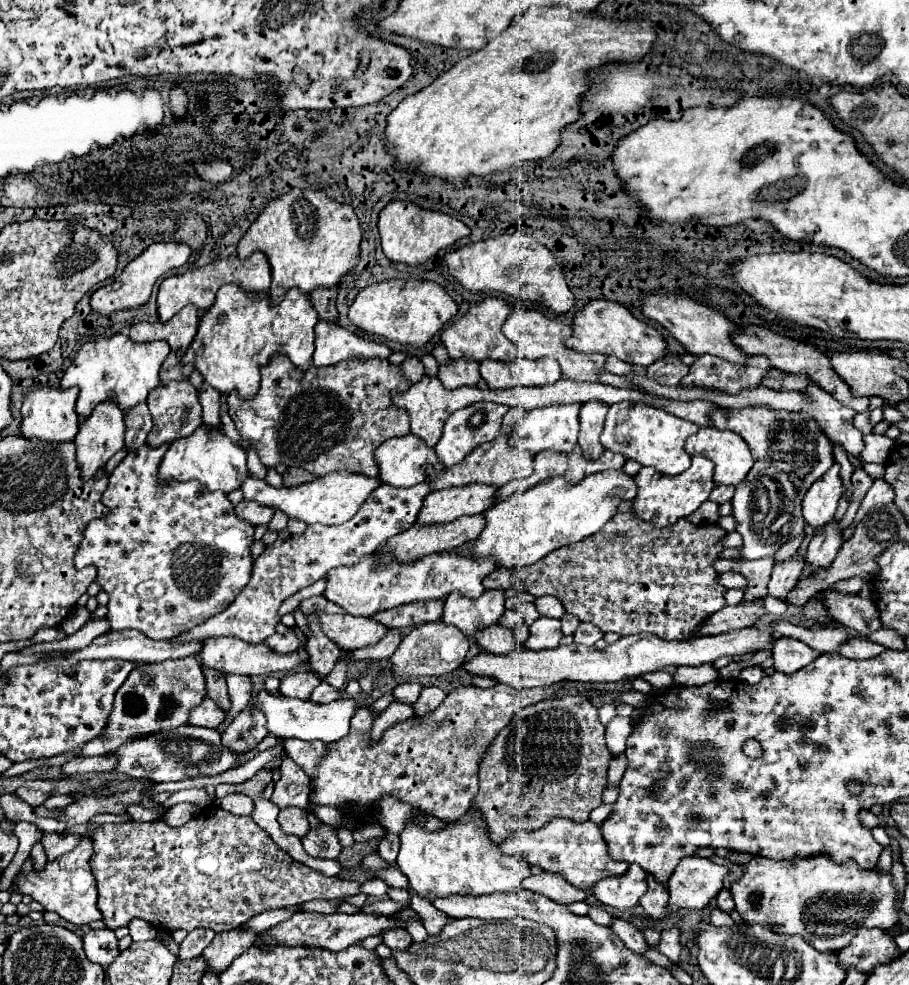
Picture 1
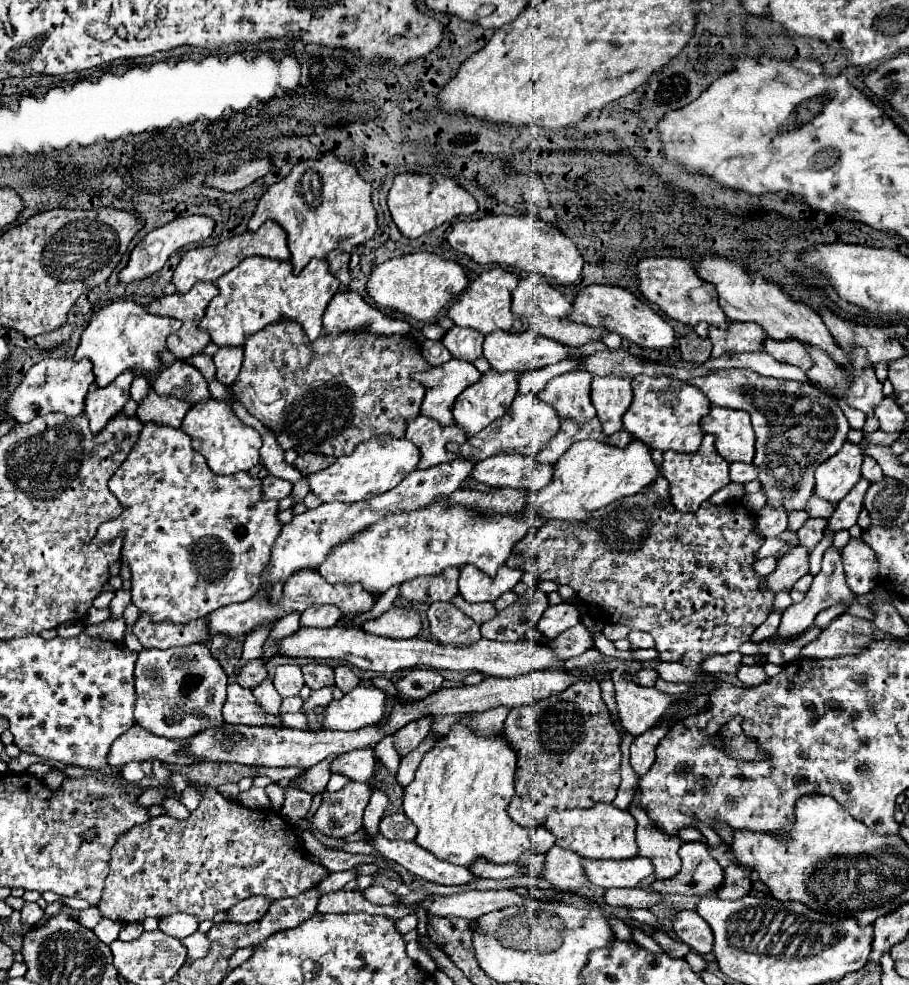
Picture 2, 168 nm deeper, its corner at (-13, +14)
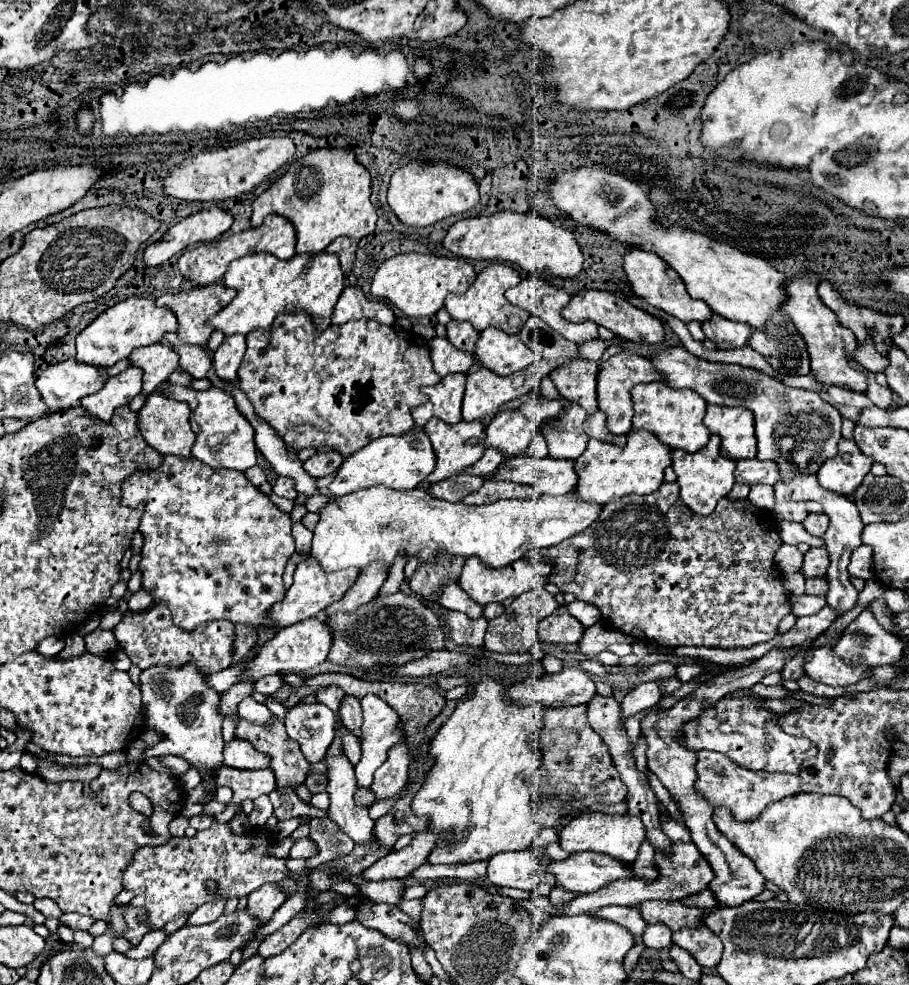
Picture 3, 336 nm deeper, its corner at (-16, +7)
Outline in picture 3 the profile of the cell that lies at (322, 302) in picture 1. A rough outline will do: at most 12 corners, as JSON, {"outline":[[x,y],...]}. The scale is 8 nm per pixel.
{"outline":[[348,237],[332,241],[326,253],[338,255],[342,271],[350,275],[356,241]]}

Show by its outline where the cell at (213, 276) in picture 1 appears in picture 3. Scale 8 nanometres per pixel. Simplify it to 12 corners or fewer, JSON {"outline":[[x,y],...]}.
{"outline":[[268,215],[216,243],[184,251],[178,269],[196,287],[218,283],[252,253],[296,255],[292,223]]}

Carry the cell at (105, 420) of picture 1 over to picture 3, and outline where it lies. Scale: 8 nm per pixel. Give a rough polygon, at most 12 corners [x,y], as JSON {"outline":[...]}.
{"outline":[[140,367],[110,377],[98,393],[84,397],[92,417],[110,421],[142,389]]}

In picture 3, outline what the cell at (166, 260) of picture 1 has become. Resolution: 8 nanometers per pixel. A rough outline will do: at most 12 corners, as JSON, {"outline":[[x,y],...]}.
{"outline":[[218,207],[198,211],[144,249],[144,267],[210,243],[232,225]]}

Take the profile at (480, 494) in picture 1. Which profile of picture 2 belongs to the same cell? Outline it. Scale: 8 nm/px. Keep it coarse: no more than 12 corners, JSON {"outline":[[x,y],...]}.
{"outline":[[499,454],[477,462],[469,478],[493,488],[537,492],[553,466]]}

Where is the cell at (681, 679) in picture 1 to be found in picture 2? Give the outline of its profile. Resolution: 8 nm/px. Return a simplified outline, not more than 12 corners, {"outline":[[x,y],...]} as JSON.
{"outline":[[659,476],[523,572],[701,668],[773,610],[739,500],[667,508]]}

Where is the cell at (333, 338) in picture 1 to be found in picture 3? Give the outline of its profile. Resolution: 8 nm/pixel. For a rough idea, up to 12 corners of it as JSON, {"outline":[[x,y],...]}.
{"outline":[[346,287],[332,325],[374,319],[394,325],[392,309],[370,301],[360,287]]}

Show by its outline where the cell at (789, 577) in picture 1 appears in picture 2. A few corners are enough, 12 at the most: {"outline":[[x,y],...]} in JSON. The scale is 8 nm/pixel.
{"outline":[[809,518],[797,530],[801,546],[821,542],[827,520]]}

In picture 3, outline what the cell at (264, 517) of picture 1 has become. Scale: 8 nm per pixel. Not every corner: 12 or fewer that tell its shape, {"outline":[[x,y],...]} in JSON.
{"outline":[[278,477],[274,493],[296,499],[298,495],[290,477]]}

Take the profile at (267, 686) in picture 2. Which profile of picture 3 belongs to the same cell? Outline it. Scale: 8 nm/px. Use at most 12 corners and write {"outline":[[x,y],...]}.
{"outline":[[268,675],[256,681],[256,691],[270,695],[282,683],[280,675]]}

